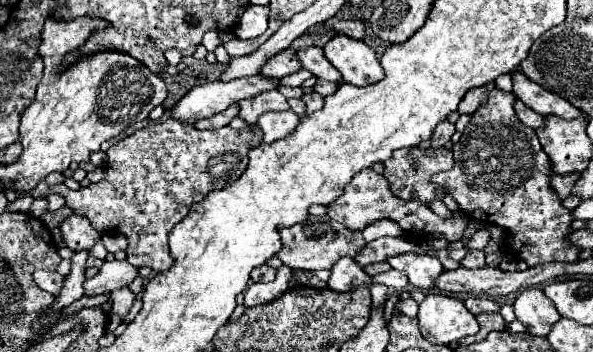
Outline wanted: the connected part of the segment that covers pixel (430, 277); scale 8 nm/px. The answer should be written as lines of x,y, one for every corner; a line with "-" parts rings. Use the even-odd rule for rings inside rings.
401,253
387,259
393,269
405,271
409,275
409,283
419,289
431,289
435,285
437,275
443,271
437,257
417,255
417,253

